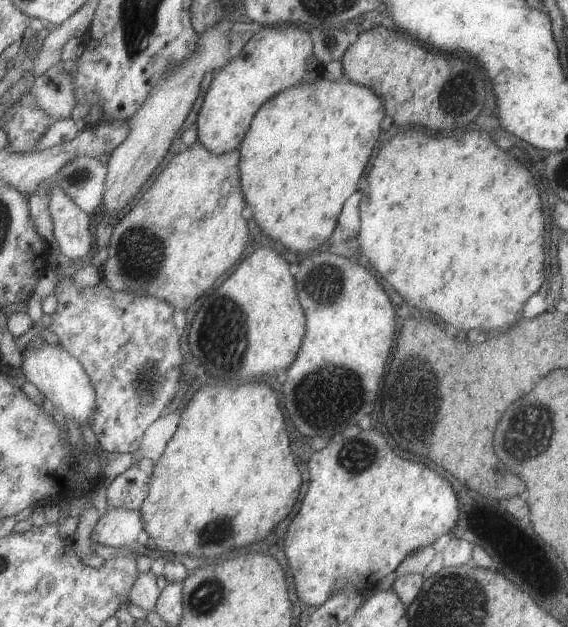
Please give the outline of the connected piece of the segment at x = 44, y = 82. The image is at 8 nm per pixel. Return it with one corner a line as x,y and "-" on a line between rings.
54,64
46,74
36,78
34,82
36,84
27,93
38,99
40,106
55,118
55,122
68,119
78,103
69,72

